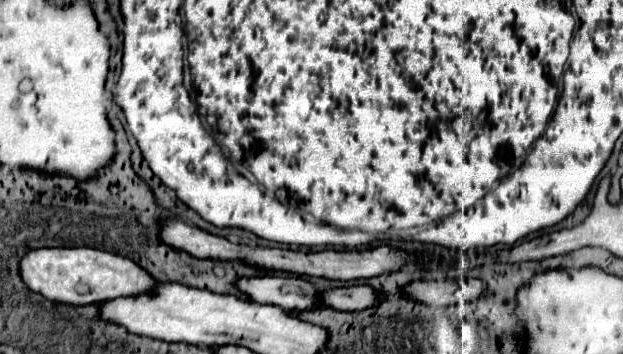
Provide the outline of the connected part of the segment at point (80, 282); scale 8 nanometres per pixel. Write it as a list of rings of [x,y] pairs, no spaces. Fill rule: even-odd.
[[[36,248],[24,254],[20,260],[20,278],[24,284],[42,294],[48,300],[56,300],[72,306],[86,306],[104,300],[114,300],[120,296],[132,296],[154,286],[154,280],[146,276],[132,260],[118,254],[102,252],[96,248]]]

